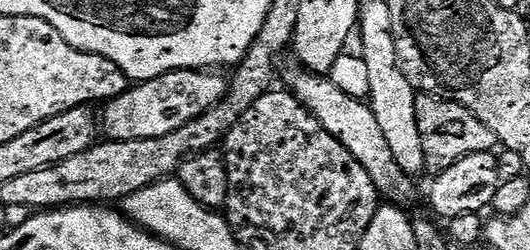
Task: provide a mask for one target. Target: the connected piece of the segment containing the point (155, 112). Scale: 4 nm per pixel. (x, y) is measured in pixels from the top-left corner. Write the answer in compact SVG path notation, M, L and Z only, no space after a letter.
M177 69L171 73L160 75L151 81L131 84L126 92L105 102L103 113L100 113L100 129L109 140L127 141L128 139L156 139L160 135L172 135L172 131L180 131L188 123L192 123L200 115L204 115L212 107L216 107L226 97L227 78L221 77L218 71L200 69Z

